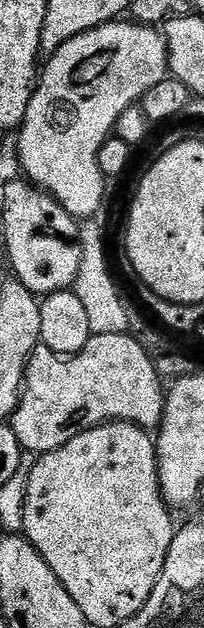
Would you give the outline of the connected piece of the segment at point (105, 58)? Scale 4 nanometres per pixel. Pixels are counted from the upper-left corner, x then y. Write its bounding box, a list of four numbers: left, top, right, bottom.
[17,20,170,220]

